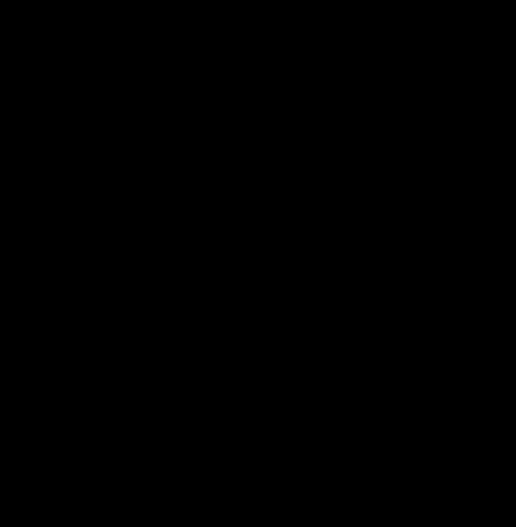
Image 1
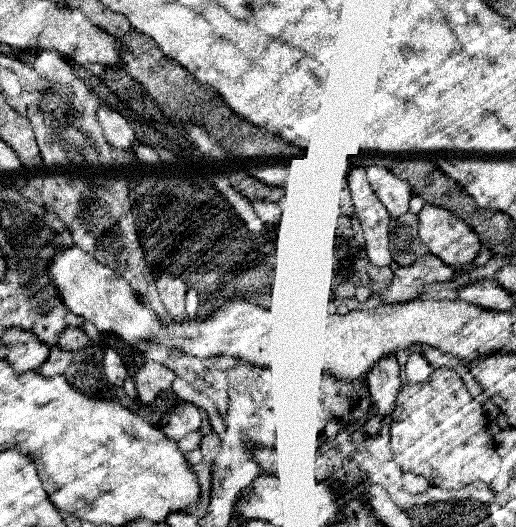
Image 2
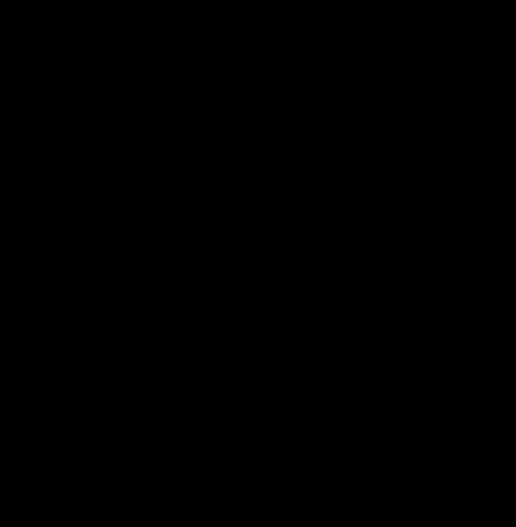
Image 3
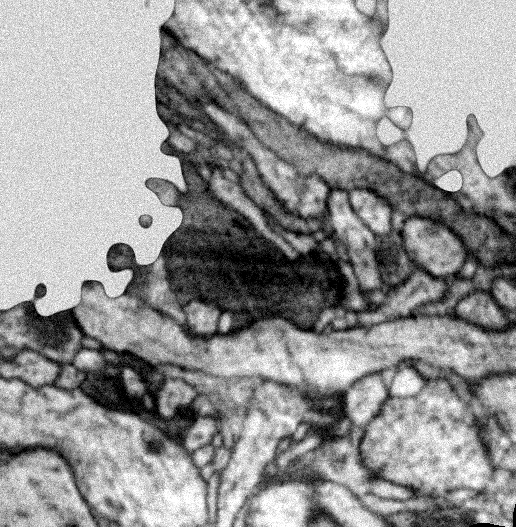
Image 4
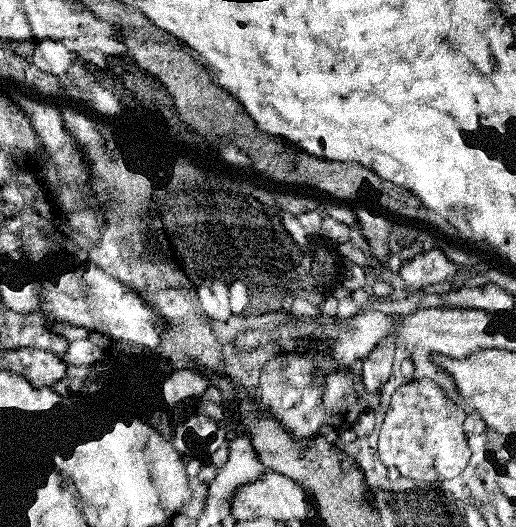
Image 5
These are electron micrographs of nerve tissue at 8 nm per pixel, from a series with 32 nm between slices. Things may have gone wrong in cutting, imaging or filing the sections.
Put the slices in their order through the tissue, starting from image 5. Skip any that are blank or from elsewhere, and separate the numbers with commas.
5, 2, 4

